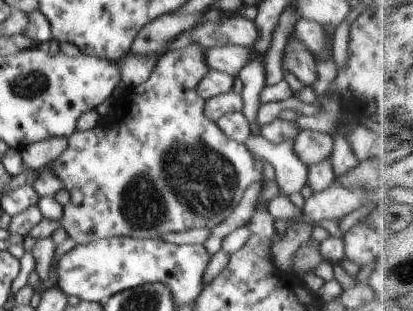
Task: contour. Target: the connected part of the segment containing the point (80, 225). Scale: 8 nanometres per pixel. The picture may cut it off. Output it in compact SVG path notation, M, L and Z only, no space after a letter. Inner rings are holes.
M187 45L176 51L168 51L156 63L150 77L141 85L135 86L127 90L127 104L124 109L113 110L110 115L114 125L103 125L105 117L100 119L94 129L79 131L76 129L70 137L68 137L68 147L64 149L62 155L58 155L58 159L54 159L52 163L46 165L46 169L50 169L54 175L58 175L58 179L62 181L63 188L70 194L70 201L63 206L63 217L61 226L76 244L88 244L99 240L106 240L112 237L126 237L136 240L152 239L161 240L168 233L182 233L192 229L214 228L220 225L224 220L228 219L234 209L238 207L244 191L254 183L261 181L262 171L254 167L254 157L244 144L229 139L218 128L216 122L211 121L204 115L204 105L206 100L198 96L198 83L208 75L210 67L206 65L206 48L204 45Z

